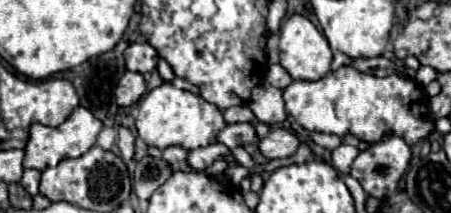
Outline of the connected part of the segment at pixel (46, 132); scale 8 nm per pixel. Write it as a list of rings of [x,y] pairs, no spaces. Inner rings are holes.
[[[78,107],[62,125],[58,127],[46,127],[46,125],[38,125],[34,123],[30,127],[30,139],[26,143],[26,157],[24,157],[24,167],[26,169],[38,169],[44,171],[46,167],[54,167],[58,165],[64,157],[80,157],[84,155],[94,143],[96,137],[102,129],[102,121],[96,119],[86,107]]]

